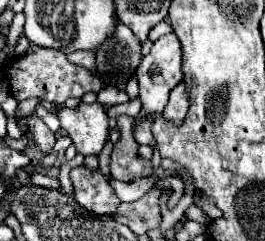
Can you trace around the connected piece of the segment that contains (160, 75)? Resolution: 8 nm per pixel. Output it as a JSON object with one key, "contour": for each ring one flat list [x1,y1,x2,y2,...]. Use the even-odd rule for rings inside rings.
{"contour":[[174,32,162,36,160,40,154,42,154,46,150,48,150,52,142,58,138,70,136,70,136,78,140,84,140,100,142,100,142,110,140,114,134,118,134,122,138,124,148,112,158,112,164,110,166,102,168,102,168,94,170,90,182,82,182,50,180,50,180,40,176,38]]}

